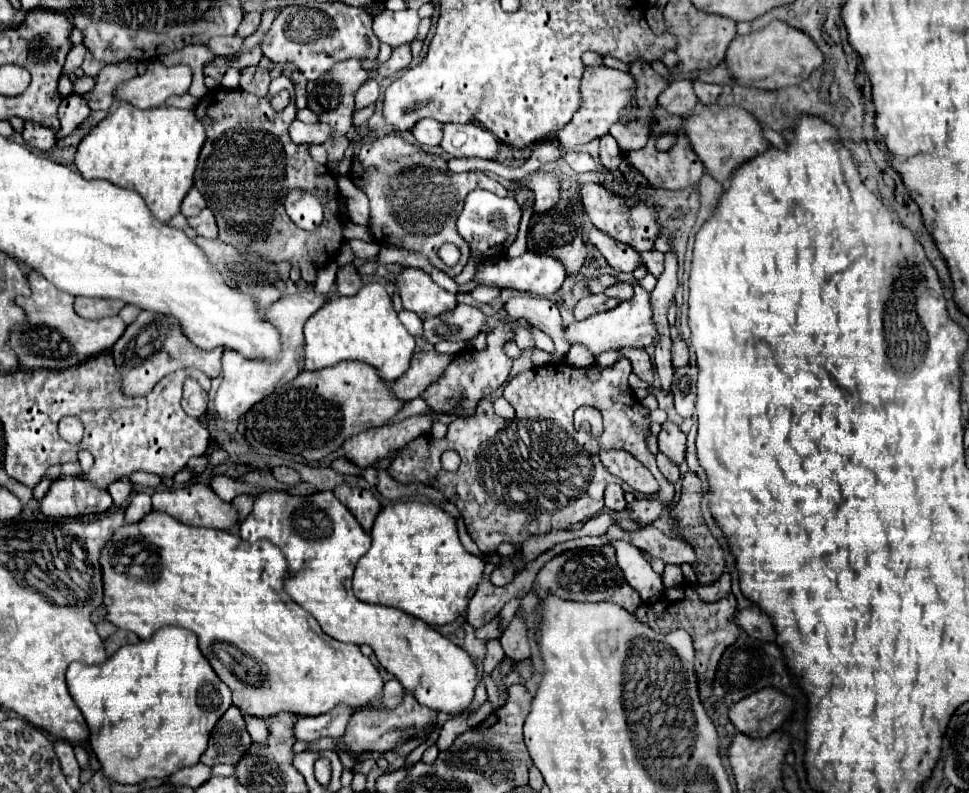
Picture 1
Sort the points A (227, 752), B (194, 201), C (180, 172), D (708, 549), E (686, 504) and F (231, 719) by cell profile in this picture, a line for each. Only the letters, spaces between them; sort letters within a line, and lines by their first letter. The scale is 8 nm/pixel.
A F
B
C
D E

